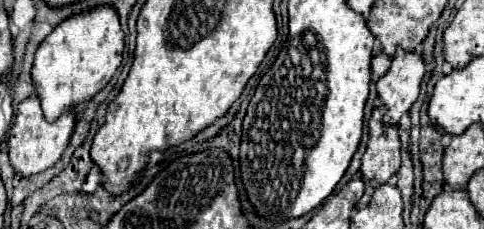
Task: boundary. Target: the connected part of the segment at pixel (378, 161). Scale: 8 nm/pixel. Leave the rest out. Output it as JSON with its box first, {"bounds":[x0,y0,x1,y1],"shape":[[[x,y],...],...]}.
{"bounds":[357,122,401,210],"shape":[[[369,122],[369,142],[367,150],[361,158],[361,178],[365,182],[365,192],[357,202],[357,210],[365,208],[371,200],[371,194],[377,186],[389,182],[393,174],[397,174],[401,166],[401,142],[397,134],[397,126],[373,124]]]}

